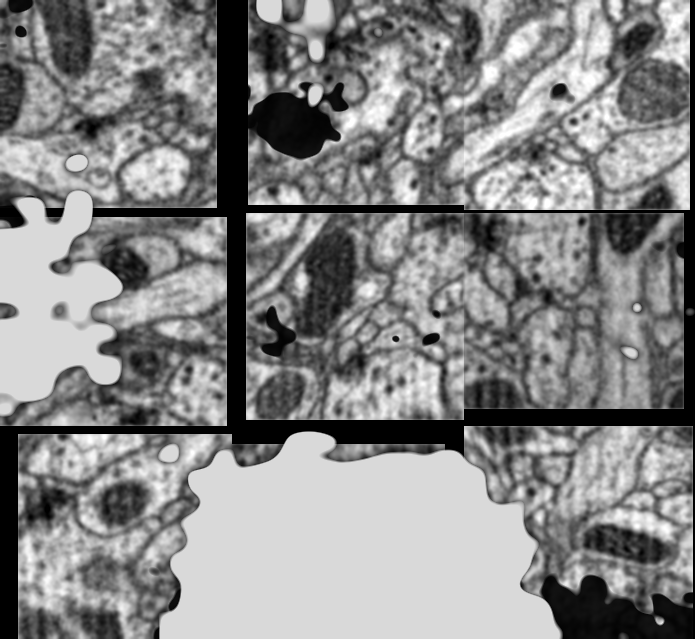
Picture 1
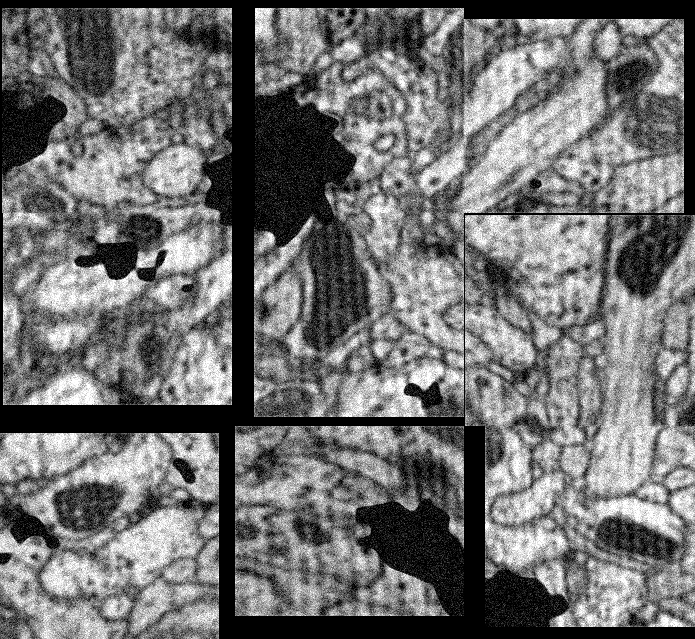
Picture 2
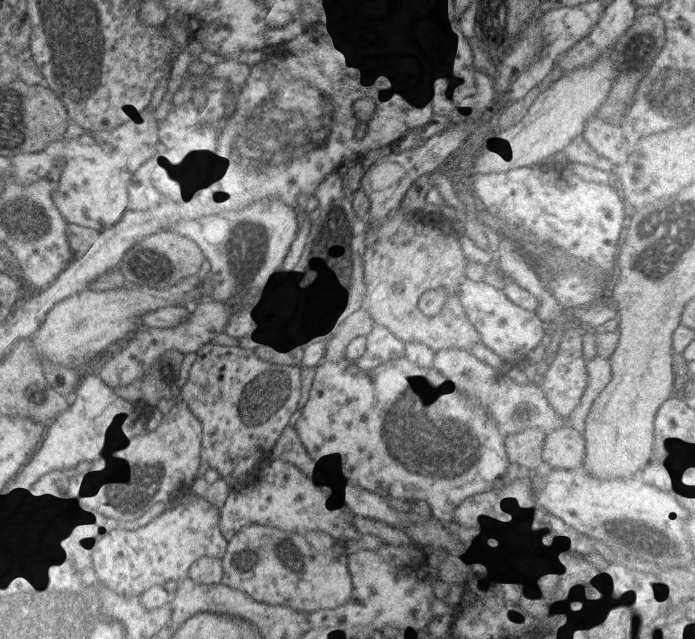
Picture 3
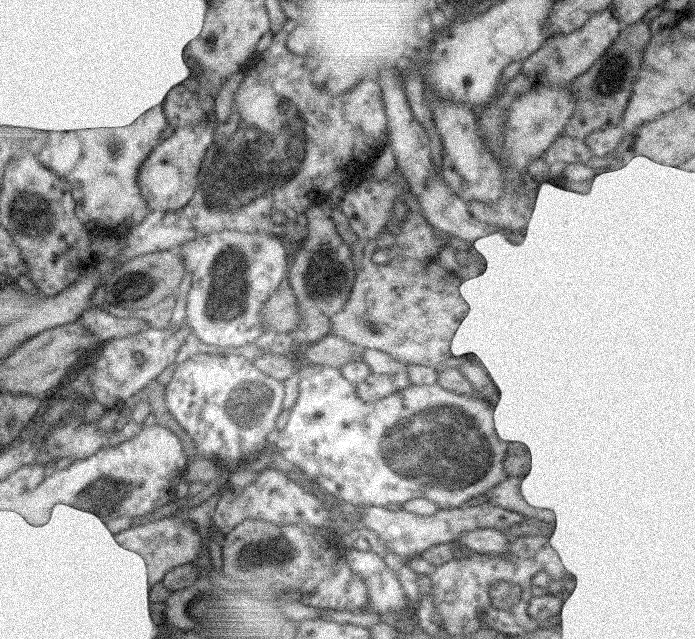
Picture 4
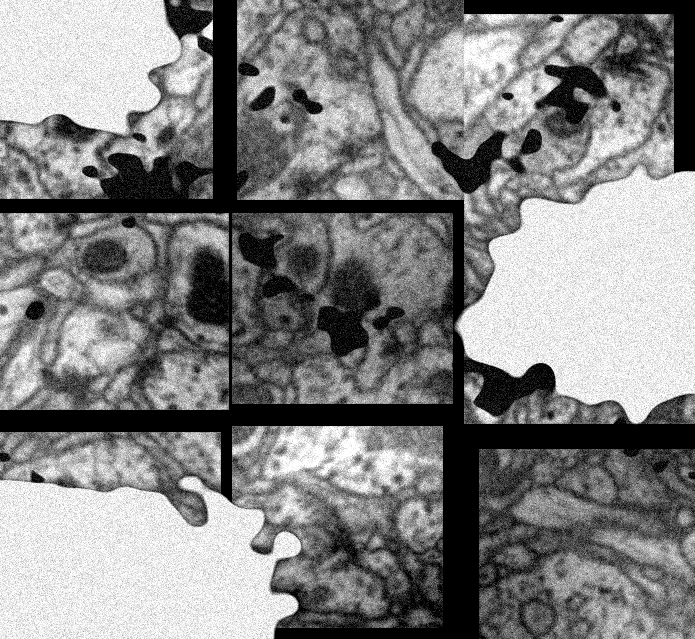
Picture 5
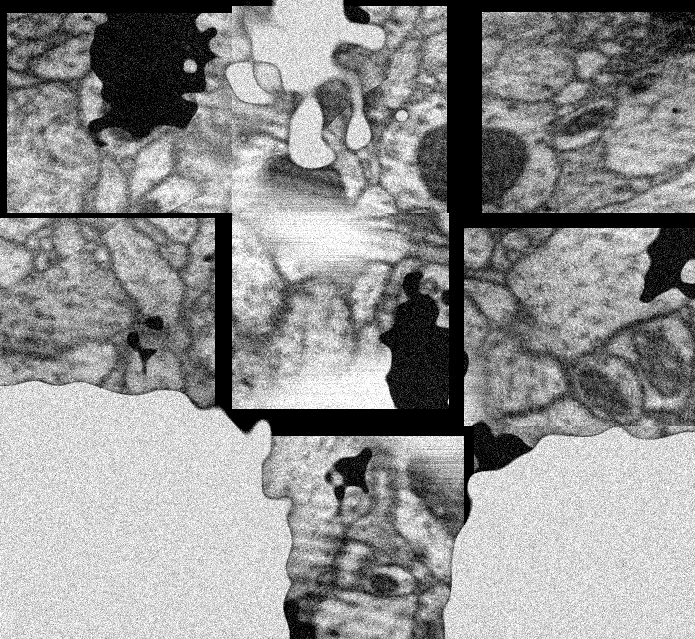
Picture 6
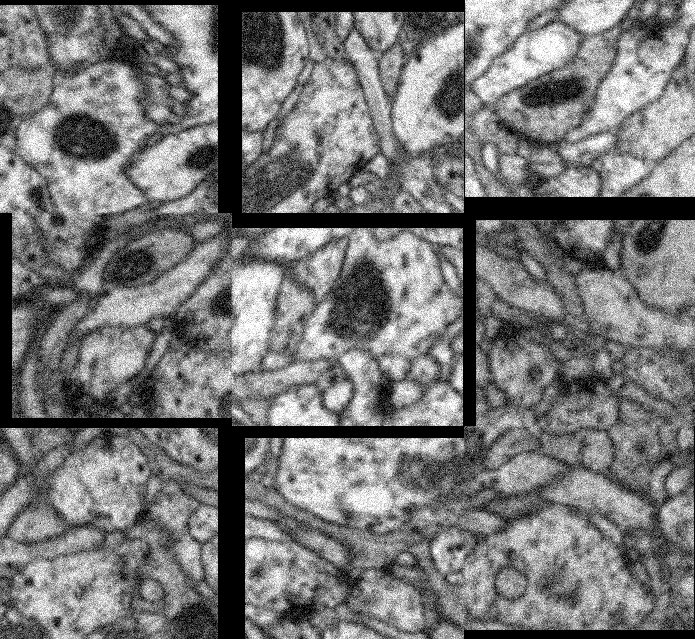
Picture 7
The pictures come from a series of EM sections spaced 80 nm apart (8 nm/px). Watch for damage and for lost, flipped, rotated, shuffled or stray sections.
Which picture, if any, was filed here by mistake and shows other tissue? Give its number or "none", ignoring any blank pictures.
6

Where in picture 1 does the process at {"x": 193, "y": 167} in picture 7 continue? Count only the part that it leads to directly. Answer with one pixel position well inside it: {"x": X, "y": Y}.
{"x": 158, "y": 175}

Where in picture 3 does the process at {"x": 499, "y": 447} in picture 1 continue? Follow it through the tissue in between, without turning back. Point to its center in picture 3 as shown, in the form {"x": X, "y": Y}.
{"x": 514, "y": 407}

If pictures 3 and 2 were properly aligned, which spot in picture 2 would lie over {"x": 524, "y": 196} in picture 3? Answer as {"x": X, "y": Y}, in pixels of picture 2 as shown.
{"x": 500, "y": 224}

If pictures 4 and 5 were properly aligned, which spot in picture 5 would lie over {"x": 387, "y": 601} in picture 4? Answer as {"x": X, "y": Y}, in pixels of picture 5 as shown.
{"x": 398, "y": 598}

